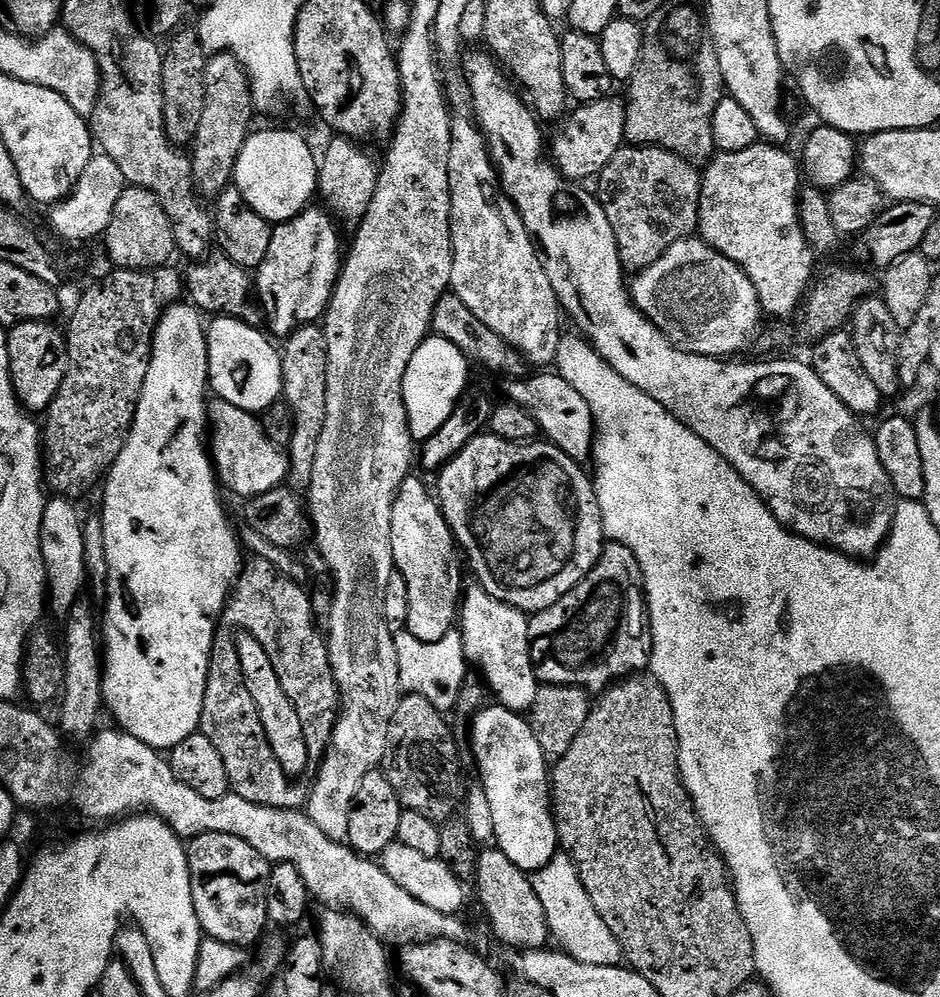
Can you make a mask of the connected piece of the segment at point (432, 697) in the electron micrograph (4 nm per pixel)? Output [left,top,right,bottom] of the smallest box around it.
[394,630,468,714]

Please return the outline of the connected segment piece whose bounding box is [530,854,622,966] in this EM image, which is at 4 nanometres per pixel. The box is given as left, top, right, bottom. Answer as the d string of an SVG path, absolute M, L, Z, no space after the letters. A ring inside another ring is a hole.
M557 854L545 868L530 876L534 894L542 902L542 910L548 919L548 931L557 940L559 947L583 964L594 966L619 965L622 960L620 943L614 938L610 926L598 914L586 886L581 882L576 863L571 855Z

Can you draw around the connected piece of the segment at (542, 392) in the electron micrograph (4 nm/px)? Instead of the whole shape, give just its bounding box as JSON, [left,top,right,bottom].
[507,374,596,466]

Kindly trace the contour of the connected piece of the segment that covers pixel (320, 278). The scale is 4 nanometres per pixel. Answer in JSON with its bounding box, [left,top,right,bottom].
[254,206,344,340]

